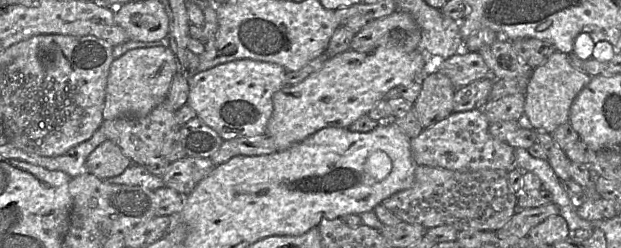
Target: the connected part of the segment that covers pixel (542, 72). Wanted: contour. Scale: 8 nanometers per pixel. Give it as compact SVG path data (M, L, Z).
M555 51L542 65L532 70L525 91L524 116L536 131L552 133L569 121L570 107L578 93L590 82L591 76L575 68L569 56Z

